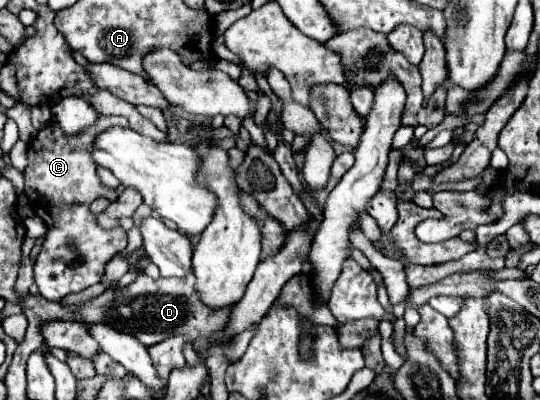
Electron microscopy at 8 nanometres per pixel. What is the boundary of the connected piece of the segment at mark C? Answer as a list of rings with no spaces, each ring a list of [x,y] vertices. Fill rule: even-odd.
[[[99,114],[97,122],[81,130],[77,136],[63,134],[63,130],[51,122],[29,142],[29,164],[23,172],[25,192],[35,214],[43,218],[47,226],[51,226],[35,262],[35,284],[39,286],[41,296],[45,296],[49,302],[59,302],[71,292],[79,292],[97,284],[103,276],[105,264],[127,246],[127,234],[123,228],[101,230],[89,212],[89,204],[95,198],[117,198],[115,190],[101,184],[95,172],[97,166],[93,160],[89,160],[89,144],[95,140],[97,132],[103,132],[111,126],[127,126],[127,120],[121,116]],[[67,240],[73,240],[75,248],[69,250]]]

